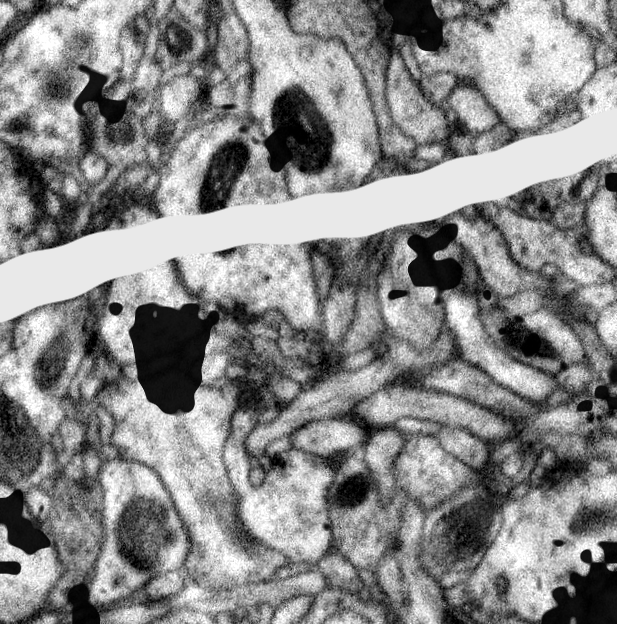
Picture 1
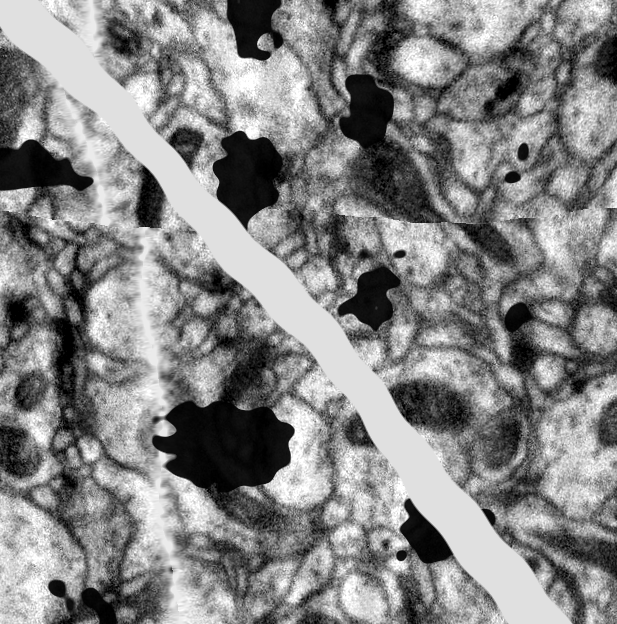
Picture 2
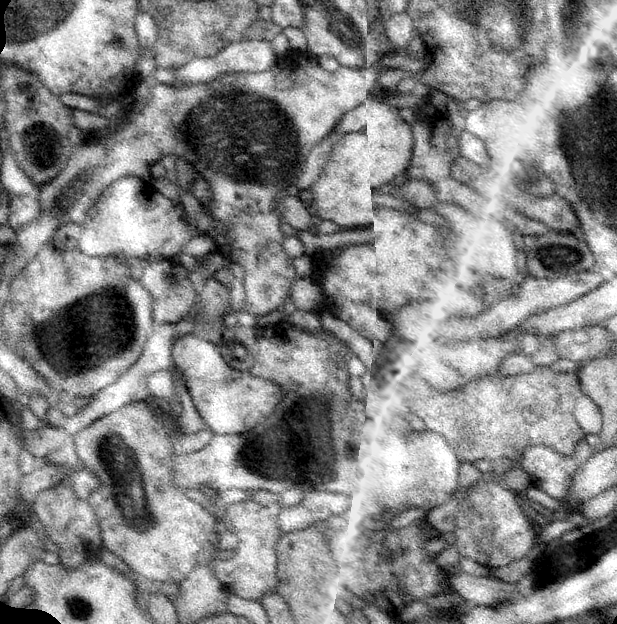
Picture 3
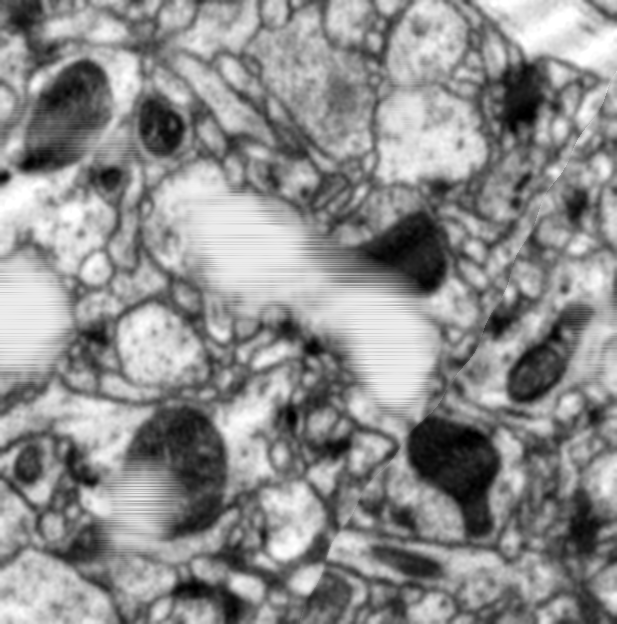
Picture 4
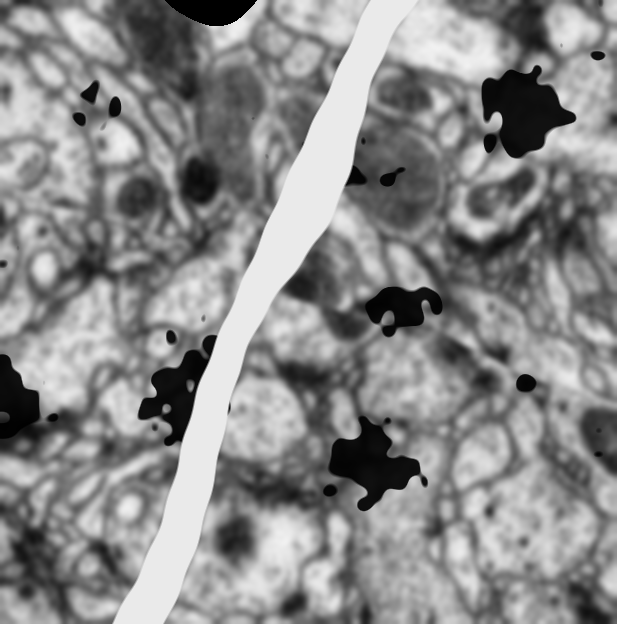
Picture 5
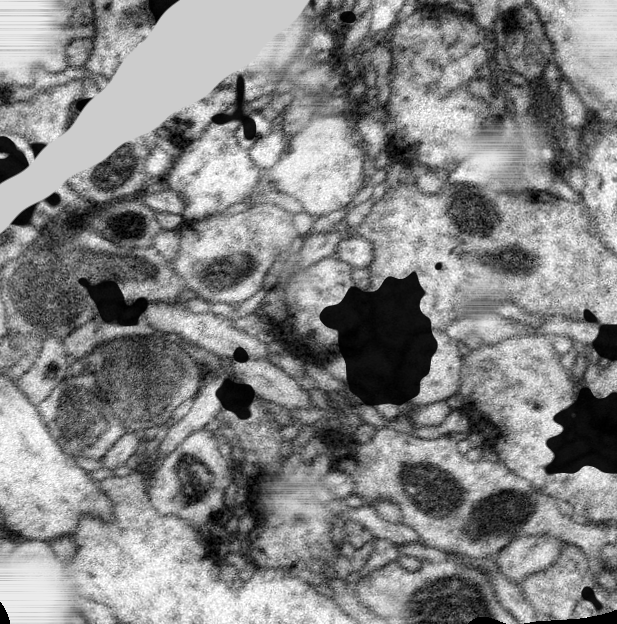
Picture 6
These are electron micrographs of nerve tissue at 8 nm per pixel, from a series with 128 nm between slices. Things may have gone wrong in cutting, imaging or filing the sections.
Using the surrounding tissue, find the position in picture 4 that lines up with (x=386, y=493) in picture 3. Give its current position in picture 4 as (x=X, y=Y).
(x=451, y=136)

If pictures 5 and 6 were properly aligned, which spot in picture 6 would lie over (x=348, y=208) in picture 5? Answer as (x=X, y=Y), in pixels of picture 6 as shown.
(x=153, y=322)

